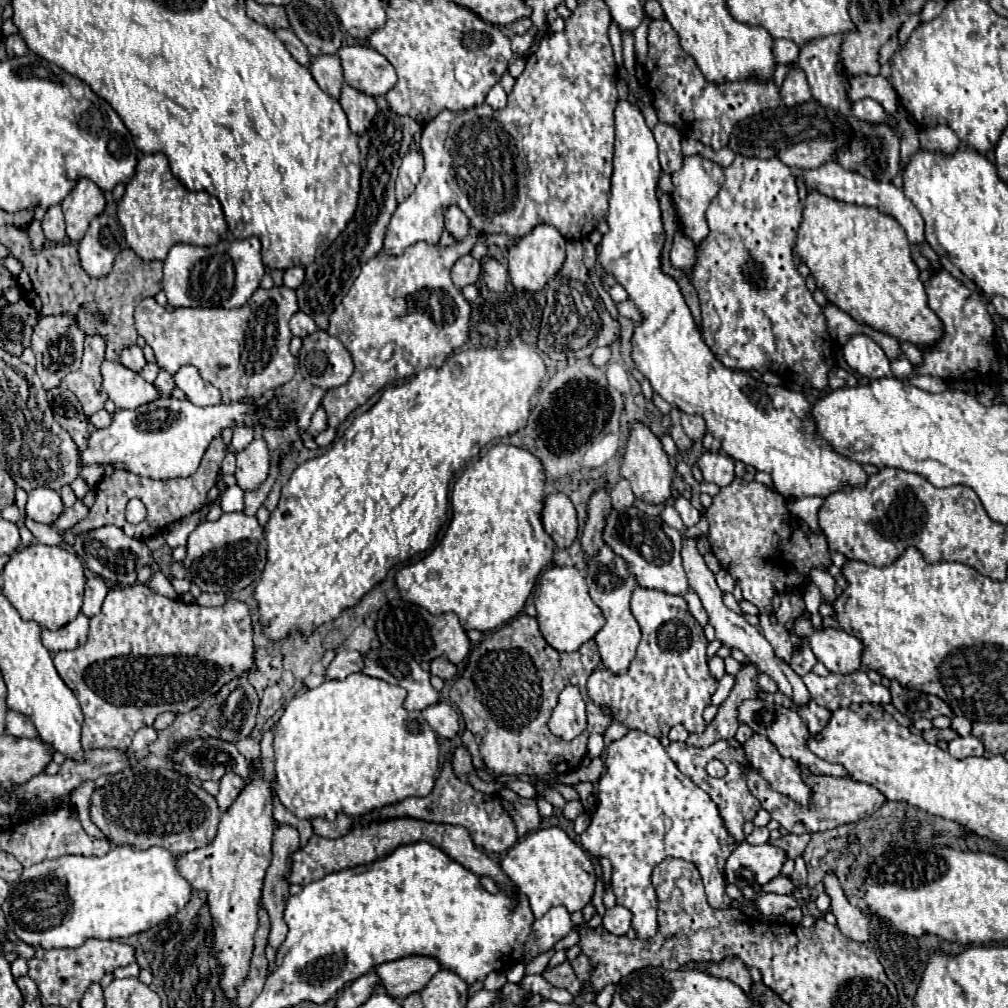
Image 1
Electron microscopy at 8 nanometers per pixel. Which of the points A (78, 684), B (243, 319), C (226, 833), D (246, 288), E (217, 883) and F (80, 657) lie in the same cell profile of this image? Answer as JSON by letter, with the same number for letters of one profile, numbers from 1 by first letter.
{"A":1,"B":2,"C":3,"D":4,"E":3,"F":1}

